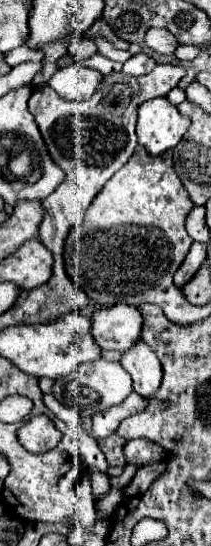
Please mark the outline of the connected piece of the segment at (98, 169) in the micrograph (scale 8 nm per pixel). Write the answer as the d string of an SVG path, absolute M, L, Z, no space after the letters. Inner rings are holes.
M157 65L151 73L143 77L133 77L125 73L105 75L99 83L99 89L95 95L87 101L67 101L61 99L49 85L37 87L29 99L29 111L33 113L39 131L43 135L43 141L47 145L47 151L57 167L63 169L65 181L47 197L43 199L43 221L39 223L41 241L45 247L55 253L55 265L51 279L37 287L47 295L47 301L43 305L41 317L47 317L47 305L57 301L57 313L83 309L89 299L83 291L79 291L65 275L63 265L63 241L73 225L75 219L81 219L95 199L95 195L103 189L103 185L127 163L131 153L137 147L137 135L135 135L135 123L137 123L137 107L139 103L155 97L165 97L177 83L183 79L185 71L181 65Z

